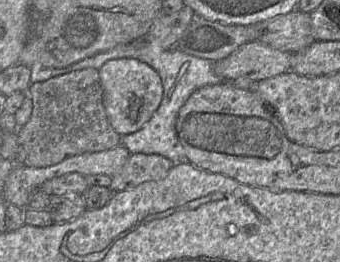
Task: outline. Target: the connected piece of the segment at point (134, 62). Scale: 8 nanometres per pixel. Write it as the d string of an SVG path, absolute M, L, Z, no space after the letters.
M135 58L108 60L98 72L104 109L113 129L121 136L139 130L149 121L162 100L163 85L159 74Z

